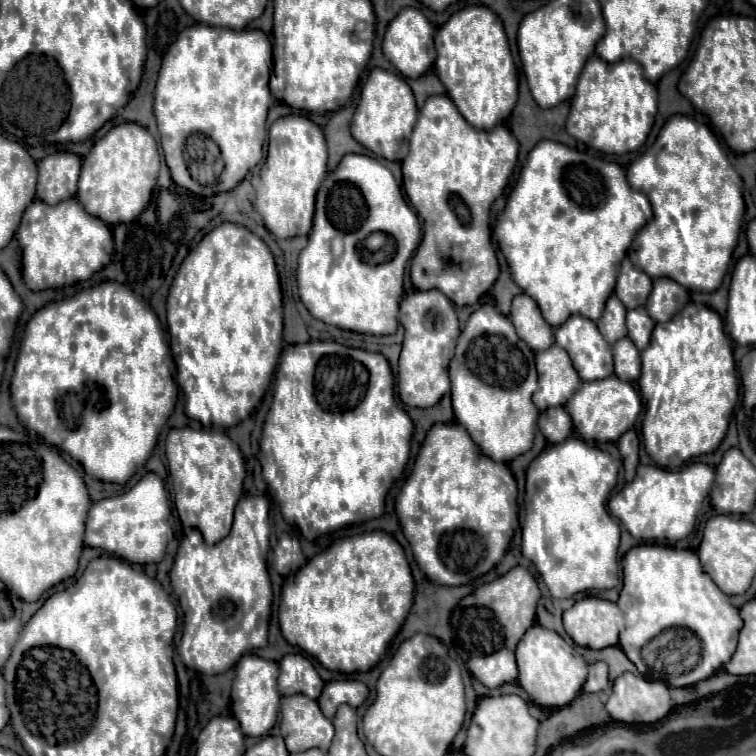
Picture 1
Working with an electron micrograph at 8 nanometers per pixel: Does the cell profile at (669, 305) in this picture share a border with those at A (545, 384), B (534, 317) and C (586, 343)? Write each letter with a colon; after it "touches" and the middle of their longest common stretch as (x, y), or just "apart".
A: apart
B: apart
C: apart

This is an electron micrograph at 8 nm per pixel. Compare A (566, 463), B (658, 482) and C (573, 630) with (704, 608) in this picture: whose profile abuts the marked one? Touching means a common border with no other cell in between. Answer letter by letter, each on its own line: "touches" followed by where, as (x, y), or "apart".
A: touches (620, 569)
B: touches (652, 541)
C: touches (624, 621)

